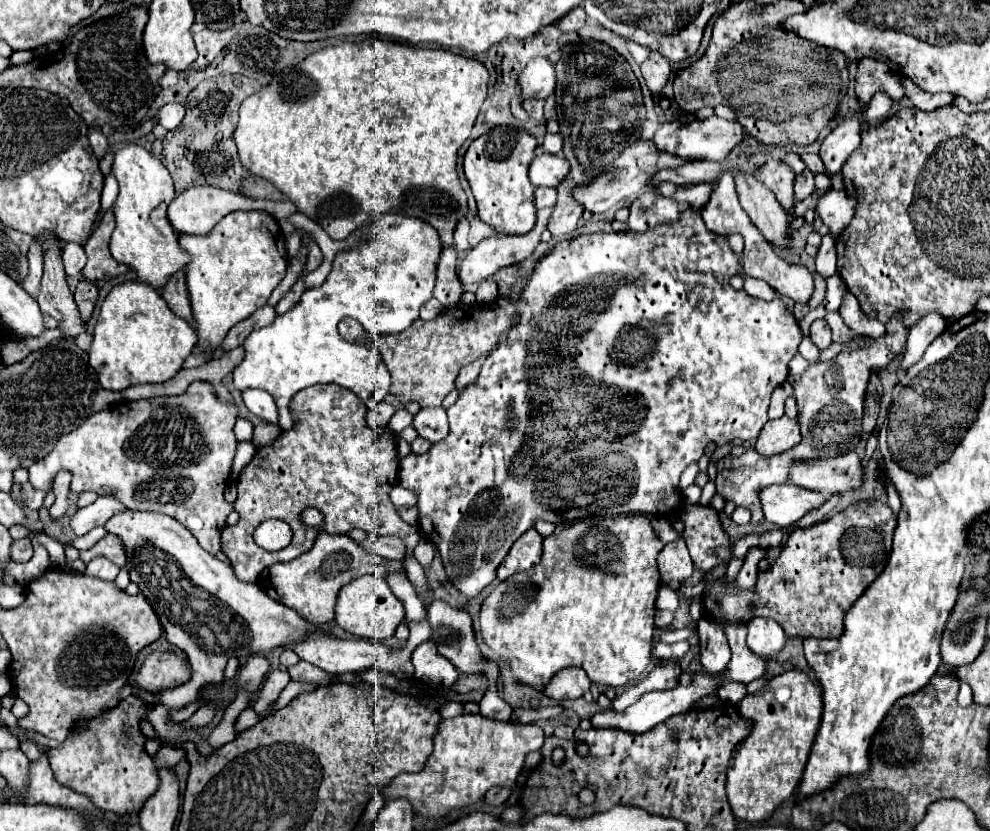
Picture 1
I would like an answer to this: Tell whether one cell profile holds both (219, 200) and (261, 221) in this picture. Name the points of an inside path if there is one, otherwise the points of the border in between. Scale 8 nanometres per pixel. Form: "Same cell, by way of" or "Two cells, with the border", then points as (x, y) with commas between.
Two cells, with the border (178, 235), (182, 233), (207, 235), (226, 215), (234, 211), (267, 211), (279, 222)

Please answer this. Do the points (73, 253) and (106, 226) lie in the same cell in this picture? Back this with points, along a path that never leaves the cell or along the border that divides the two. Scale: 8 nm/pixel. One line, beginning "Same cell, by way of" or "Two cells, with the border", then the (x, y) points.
Two cells, with the border (80, 277), (82, 269), (84, 269), (86, 263), (88, 262), (88, 256), (86, 255), (86, 250), (84, 249), (84, 246)

